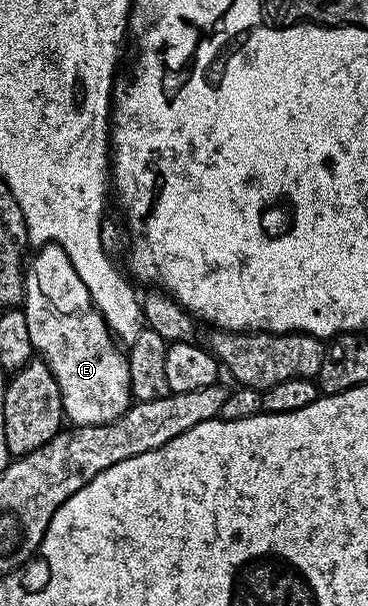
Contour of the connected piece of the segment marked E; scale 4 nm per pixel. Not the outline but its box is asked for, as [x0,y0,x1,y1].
[22,243,134,427]

